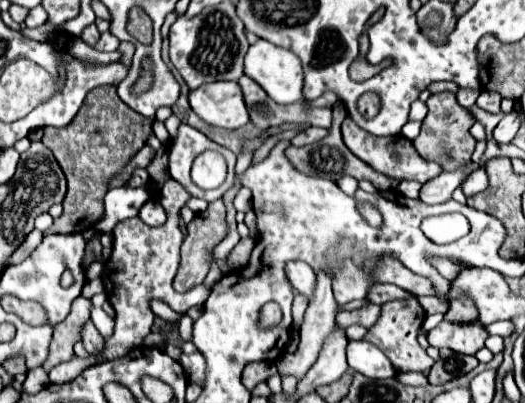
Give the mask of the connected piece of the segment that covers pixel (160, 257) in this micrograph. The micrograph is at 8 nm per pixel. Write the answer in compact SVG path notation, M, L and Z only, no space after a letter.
M169 179L163 187L161 195L161 205L167 211L167 221L161 227L149 227L145 225L139 217L125 219L115 225L115 235L113 235L113 251L109 261L105 263L105 273L103 273L103 285L109 297L109 303L115 309L115 333L113 337L105 339L107 347L101 355L97 357L73 357L67 363L61 363L49 372L50 383L63 384L70 382L77 375L81 375L87 367L95 365L103 359L117 359L131 351L133 347L139 347L143 339L149 335L153 325L153 311L151 311L151 301L159 299L167 303L171 309L178 313L185 313L193 305L203 305L210 294L210 290L203 285L198 285L187 291L185 294L175 293L171 287L171 281L175 277L177 265L179 265L179 247L183 241L183 233L179 229L179 211L181 207L191 199L191 195L181 187L177 181Z

